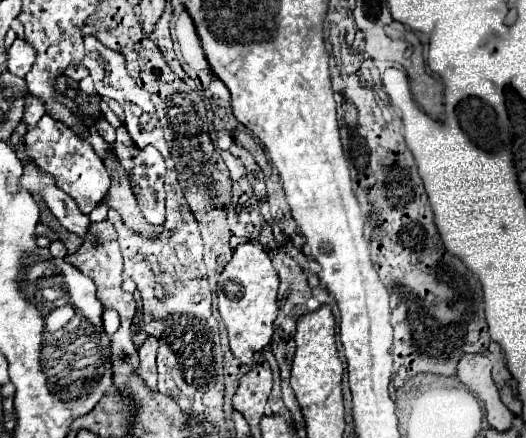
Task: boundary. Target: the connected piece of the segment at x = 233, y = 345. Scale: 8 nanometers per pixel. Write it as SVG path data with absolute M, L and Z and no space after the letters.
M246 242L240 244L232 256L232 260L228 262L228 266L224 268L224 272L220 274L218 280L218 308L220 308L220 316L228 328L228 336L230 336L230 350L232 354L242 362L242 364L254 364L254 354L264 350L266 346L270 346L272 342L272 334L274 334L274 320L278 318L278 302L276 302L276 292L278 292L278 272L272 268L272 262L264 250L264 246L260 242Z

